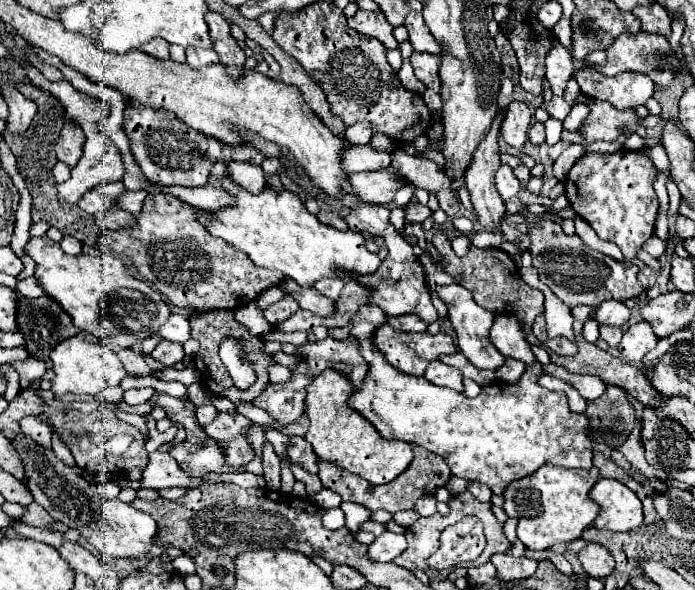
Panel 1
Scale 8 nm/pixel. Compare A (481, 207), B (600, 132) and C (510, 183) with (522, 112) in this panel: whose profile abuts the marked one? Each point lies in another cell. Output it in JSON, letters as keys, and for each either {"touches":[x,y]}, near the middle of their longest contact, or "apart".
{"A":{"touches":[502,122]},"B":"apart","C":"apart"}

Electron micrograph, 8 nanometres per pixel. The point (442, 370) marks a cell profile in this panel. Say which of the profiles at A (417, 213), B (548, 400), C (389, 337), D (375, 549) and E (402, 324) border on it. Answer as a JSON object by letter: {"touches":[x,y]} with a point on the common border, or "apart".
{"A":"apart","B":{"touches":[441,386]},"C":{"touches":[429,365]},"D":"apart","E":"apart"}

